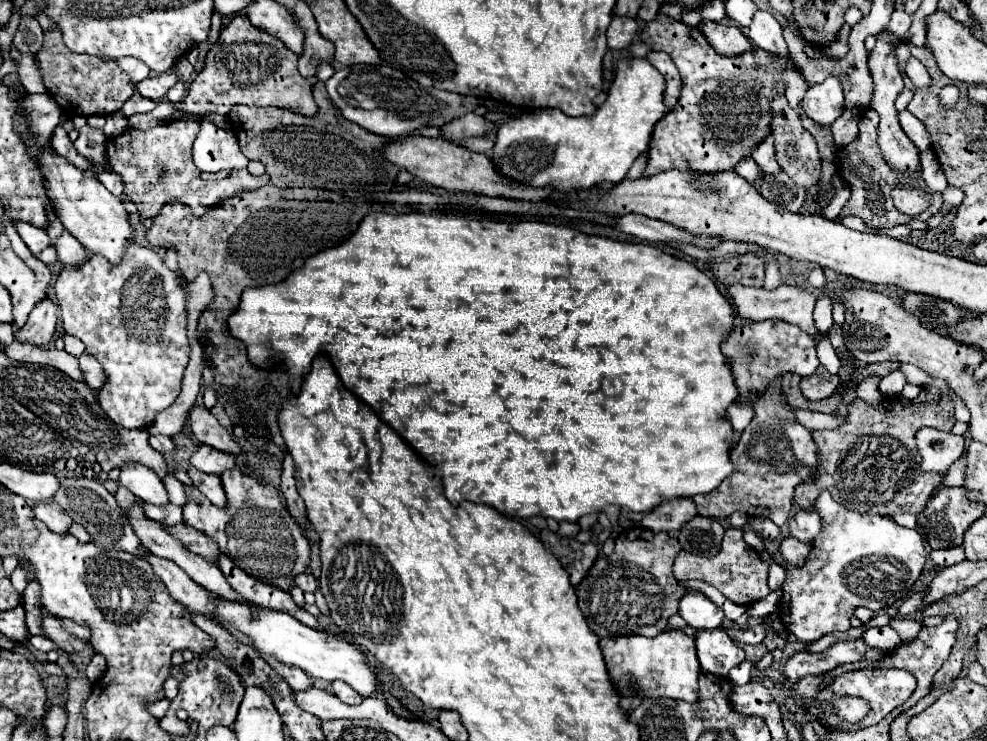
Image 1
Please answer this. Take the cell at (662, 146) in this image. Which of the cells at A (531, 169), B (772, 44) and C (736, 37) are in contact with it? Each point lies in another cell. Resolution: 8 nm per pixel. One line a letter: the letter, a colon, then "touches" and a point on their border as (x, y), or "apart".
A: touches (653, 129)
B: touches (771, 52)
C: touches (719, 52)

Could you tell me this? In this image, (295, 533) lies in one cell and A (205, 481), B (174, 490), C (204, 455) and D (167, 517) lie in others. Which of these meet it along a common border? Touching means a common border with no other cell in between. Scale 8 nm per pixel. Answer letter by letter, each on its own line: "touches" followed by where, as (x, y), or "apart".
A: touches (210, 500)
B: touches (186, 497)
C: touches (228, 469)
D: touches (183, 515)

